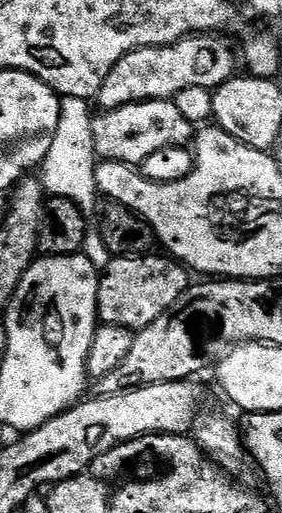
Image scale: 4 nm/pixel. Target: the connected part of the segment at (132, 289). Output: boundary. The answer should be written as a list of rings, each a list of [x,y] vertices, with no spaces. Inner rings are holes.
[[[158,253],[111,258],[108,266],[101,268],[98,280],[99,320],[137,333],[172,309],[172,305],[176,305],[179,297],[192,286],[192,275],[177,259],[165,258],[161,259]]]

